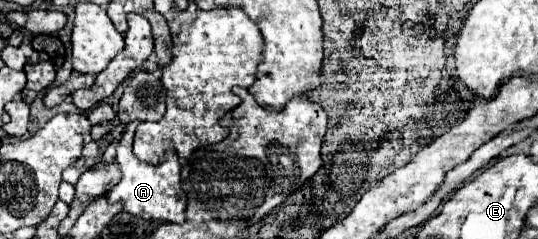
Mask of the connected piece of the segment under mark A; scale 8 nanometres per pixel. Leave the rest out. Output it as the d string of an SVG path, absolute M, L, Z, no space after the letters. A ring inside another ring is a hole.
M131 122L127 126L127 132L123 136L123 140L119 142L119 148L117 148L117 162L121 166L121 182L111 190L107 192L107 200L111 204L115 202L123 202L123 210L133 214L133 216L139 216L139 218L145 218L145 220L155 220L155 222L183 222L185 220L185 204L187 204L187 196L181 188L181 178L179 178L179 172L181 172L181 164L179 164L179 158L175 152L167 152L165 154L165 162L161 162L159 166L153 166L149 162L141 162L131 146L133 146L133 134L135 134L135 126L137 122Z

